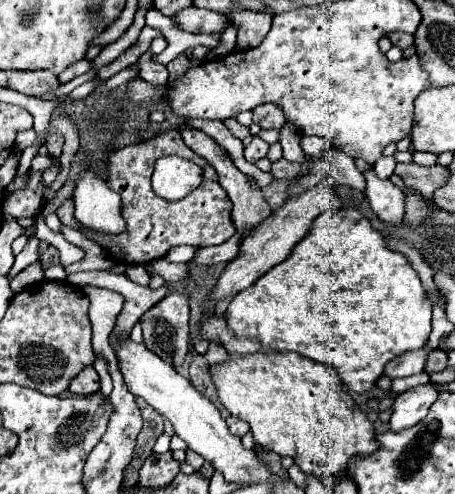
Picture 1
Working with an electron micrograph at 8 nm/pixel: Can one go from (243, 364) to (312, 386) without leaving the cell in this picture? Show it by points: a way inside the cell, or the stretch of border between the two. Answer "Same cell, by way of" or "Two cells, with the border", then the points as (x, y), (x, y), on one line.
Same cell, by way of (268, 365), (287, 380), (295, 386)

